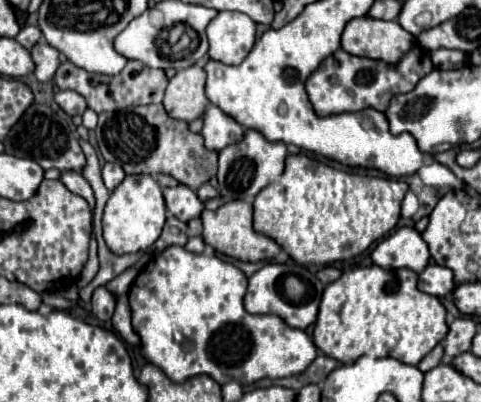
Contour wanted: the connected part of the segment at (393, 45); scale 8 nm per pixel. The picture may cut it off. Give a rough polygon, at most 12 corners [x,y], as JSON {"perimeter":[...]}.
{"perimeter":[[397,20],[347,22],[341,48],[395,64],[415,44]]}

